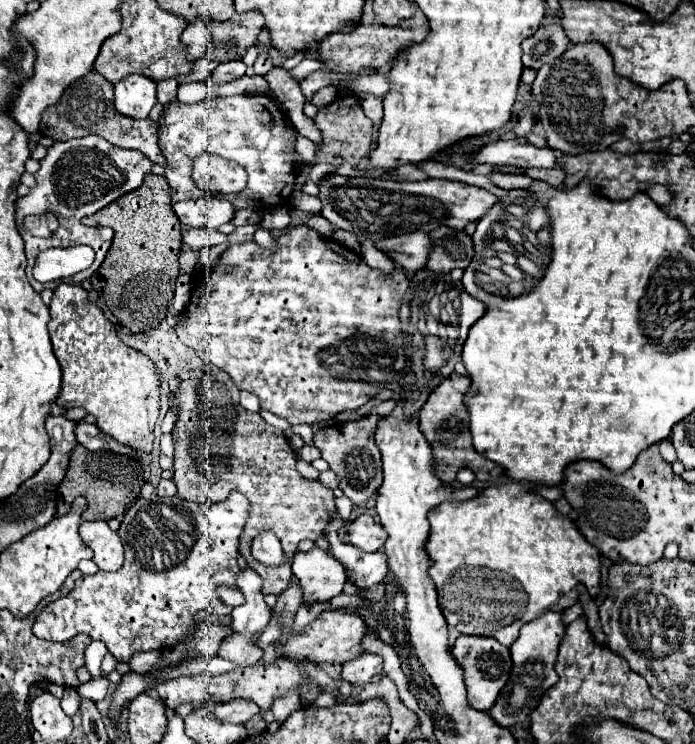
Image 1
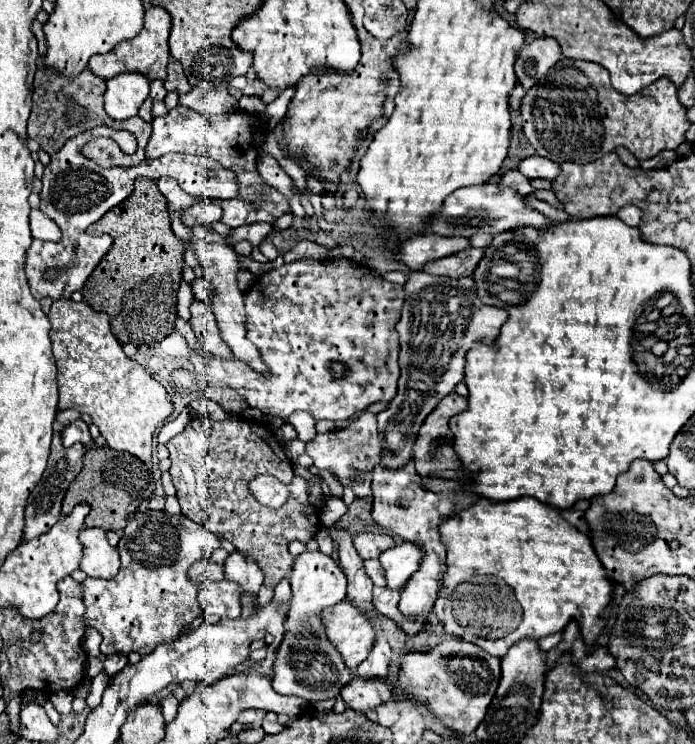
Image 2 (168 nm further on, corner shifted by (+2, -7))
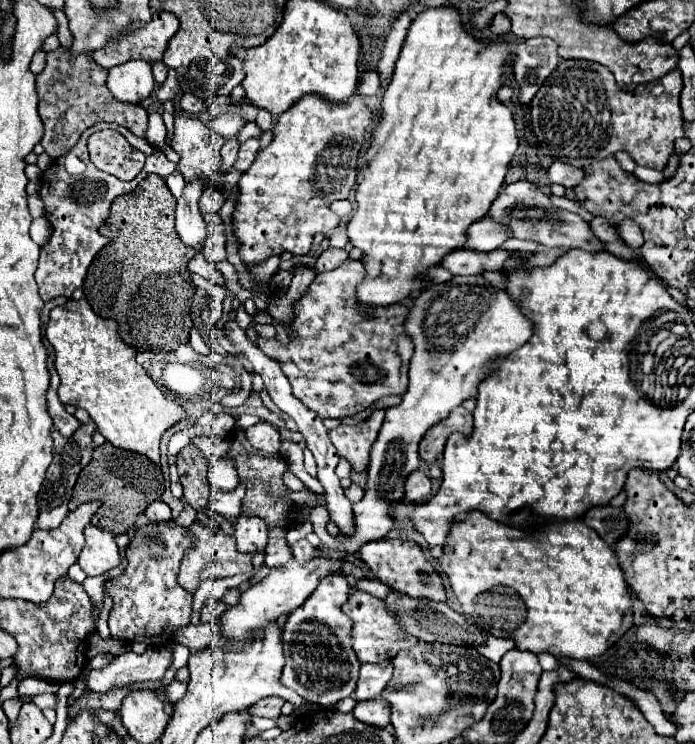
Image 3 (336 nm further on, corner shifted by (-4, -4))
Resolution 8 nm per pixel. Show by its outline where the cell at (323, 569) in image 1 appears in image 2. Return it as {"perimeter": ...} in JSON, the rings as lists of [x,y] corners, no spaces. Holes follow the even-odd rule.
{"perimeter":[[[321,551],[301,553],[295,557],[291,571],[291,607],[285,621],[285,635],[277,649],[273,663],[273,689],[281,695],[297,695],[307,701],[337,699],[339,691],[353,679],[351,671],[343,663],[343,657],[331,647],[327,633],[323,631],[321,611],[337,605],[345,599],[347,577],[341,567]]]}

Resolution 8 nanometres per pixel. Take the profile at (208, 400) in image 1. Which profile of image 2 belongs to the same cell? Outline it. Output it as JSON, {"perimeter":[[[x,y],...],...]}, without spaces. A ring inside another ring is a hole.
{"perimeter":[[[195,417],[183,433],[167,443],[167,449],[171,453],[169,473],[183,515],[231,541],[237,551],[251,555],[265,573],[265,585],[275,587],[283,577],[289,577],[293,557],[287,545],[291,539],[309,541],[315,537],[319,529],[319,511],[297,499],[287,499],[279,509],[271,509],[257,503],[251,495],[249,481],[257,475],[273,475],[285,485],[293,479],[293,465],[273,433],[265,425],[237,417],[225,421]]]}

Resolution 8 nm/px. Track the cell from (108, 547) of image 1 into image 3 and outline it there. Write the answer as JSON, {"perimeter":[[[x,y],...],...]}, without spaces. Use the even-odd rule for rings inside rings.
{"perimeter":[[[89,524],[85,528],[85,538],[87,538],[87,544],[81,550],[77,564],[85,570],[87,576],[105,574],[107,570],[121,564],[119,548],[115,544],[113,534],[103,532],[101,528],[95,528]]]}

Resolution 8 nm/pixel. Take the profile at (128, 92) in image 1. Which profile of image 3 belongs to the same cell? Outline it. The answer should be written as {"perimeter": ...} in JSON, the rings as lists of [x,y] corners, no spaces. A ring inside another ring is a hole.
{"perimeter":[[[129,60],[109,70],[107,88],[113,98],[127,104],[139,104],[151,96],[155,86],[151,64],[145,60]]]}

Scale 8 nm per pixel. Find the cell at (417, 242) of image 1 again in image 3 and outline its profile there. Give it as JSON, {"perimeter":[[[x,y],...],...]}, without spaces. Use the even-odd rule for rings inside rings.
{"perimeter":[[[487,216],[483,220],[477,220],[469,226],[467,230],[467,240],[465,240],[465,248],[471,250],[495,250],[499,248],[501,242],[505,242],[509,236],[505,234],[503,224],[497,224],[493,220],[489,220]]]}

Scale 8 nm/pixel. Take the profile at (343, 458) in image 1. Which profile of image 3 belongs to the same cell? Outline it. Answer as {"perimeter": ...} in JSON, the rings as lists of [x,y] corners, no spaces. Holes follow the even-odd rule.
{"perimeter":[[[375,410],[367,420],[355,424],[355,426],[341,424],[339,428],[329,432],[333,446],[337,448],[339,456],[345,458],[353,466],[353,472],[357,472],[357,474],[367,472],[369,460],[371,460],[371,456],[369,456],[371,446],[377,440],[383,418],[385,418],[385,410]]]}

